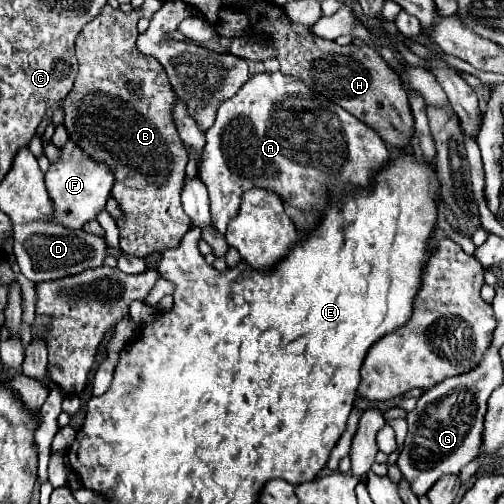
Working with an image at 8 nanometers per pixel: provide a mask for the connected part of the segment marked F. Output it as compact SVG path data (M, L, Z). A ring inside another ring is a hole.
M66 142L62 148L62 158L50 164L46 172L46 188L54 202L54 216L58 222L70 228L82 228L86 222L94 220L100 210L104 210L106 200L110 198L110 190L114 186L114 176L102 164L94 164L74 142Z

